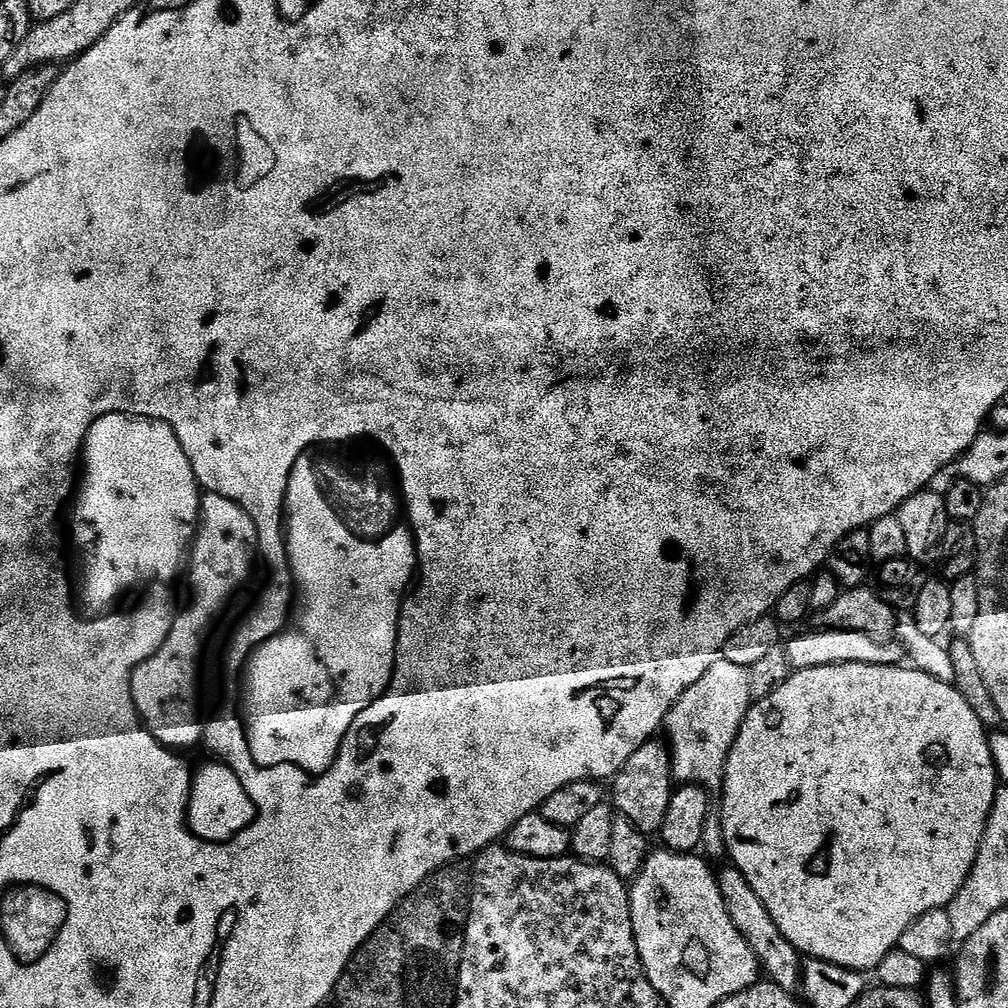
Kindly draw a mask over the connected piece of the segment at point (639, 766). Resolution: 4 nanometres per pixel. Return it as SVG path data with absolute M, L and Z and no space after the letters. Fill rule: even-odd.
M653 738L638 746L611 781L610 800L615 811L643 834L659 833L662 822L666 822L666 810L670 810L670 798L674 791L669 749L658 741Z

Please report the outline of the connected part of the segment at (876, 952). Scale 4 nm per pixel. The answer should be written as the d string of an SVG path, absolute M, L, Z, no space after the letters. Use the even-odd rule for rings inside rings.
M831 664L830 666L818 666L814 670L792 672L788 680L782 682L782 686L778 686L778 690L774 690L774 694L755 701L751 705L748 713L745 714L744 721L741 722L741 728L738 730L737 737L734 738L733 746L726 758L722 787L724 801L720 804L718 819L724 828L727 859L730 861L731 867L740 872L742 878L746 878L746 882L750 882L750 887L754 890L754 894L758 894L758 898L762 898L762 906L766 906L766 910L770 914L770 918L778 926L778 930L782 930L784 937L795 946L797 952L805 957L814 960L824 960L826 963L849 968L861 974L867 973L867 968L876 970L883 959L899 945L904 931L914 922L918 922L918 918L922 918L922 914L926 914L930 910L938 910L939 908L947 909L950 901L958 894L958 890L962 890L970 870L978 858L980 843L984 837L984 831L988 825L988 819L992 813L992 807L996 801L998 791L998 777L994 766L994 758L990 754L988 737L989 733L986 731L985 726L970 710L969 705L956 688L935 681L928 674L916 671L912 666L888 667L881 664Z

